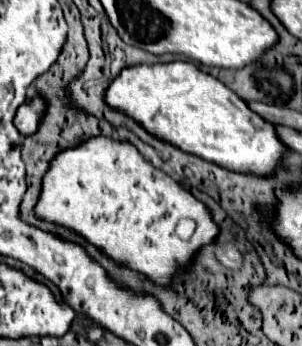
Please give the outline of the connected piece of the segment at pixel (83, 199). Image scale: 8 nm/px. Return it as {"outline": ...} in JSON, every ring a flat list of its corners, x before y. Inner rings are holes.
{"outline":[[92,137,86,143,78,145,76,149,68,149,64,153,58,153,52,161,48,173,42,181,42,193,40,201,36,205,36,215,46,221,60,223,64,227,74,229,80,233,86,241,94,243,98,249,102,249,108,257,124,263,126,267,144,273,148,279,160,285,168,285,172,275,182,267,188,265,186,261,194,257,194,253,202,247,214,241,218,235,216,223,210,219,208,209,188,191,184,191,176,181,172,181,164,171,152,167,144,161,144,157,138,153,138,149,130,143,120,143,108,137],[188,217,196,221,196,231,192,237,180,239,176,235,176,223,178,219]]}

